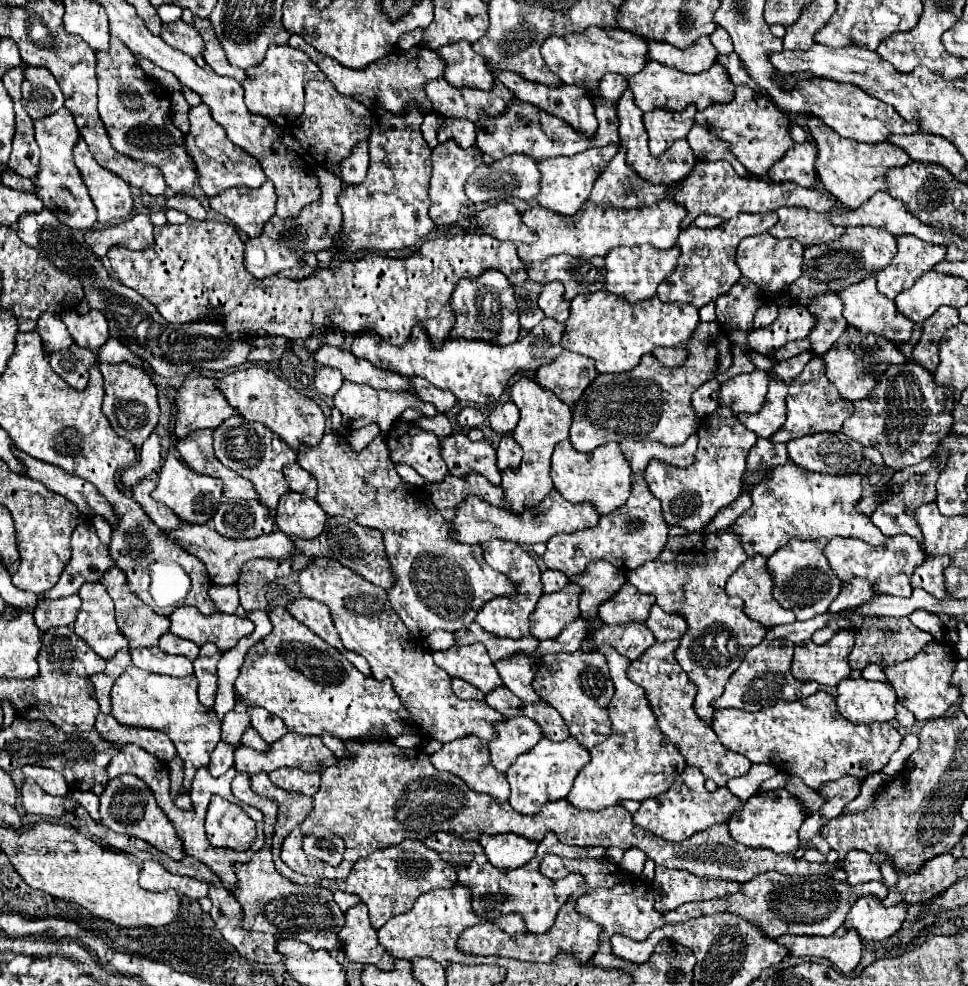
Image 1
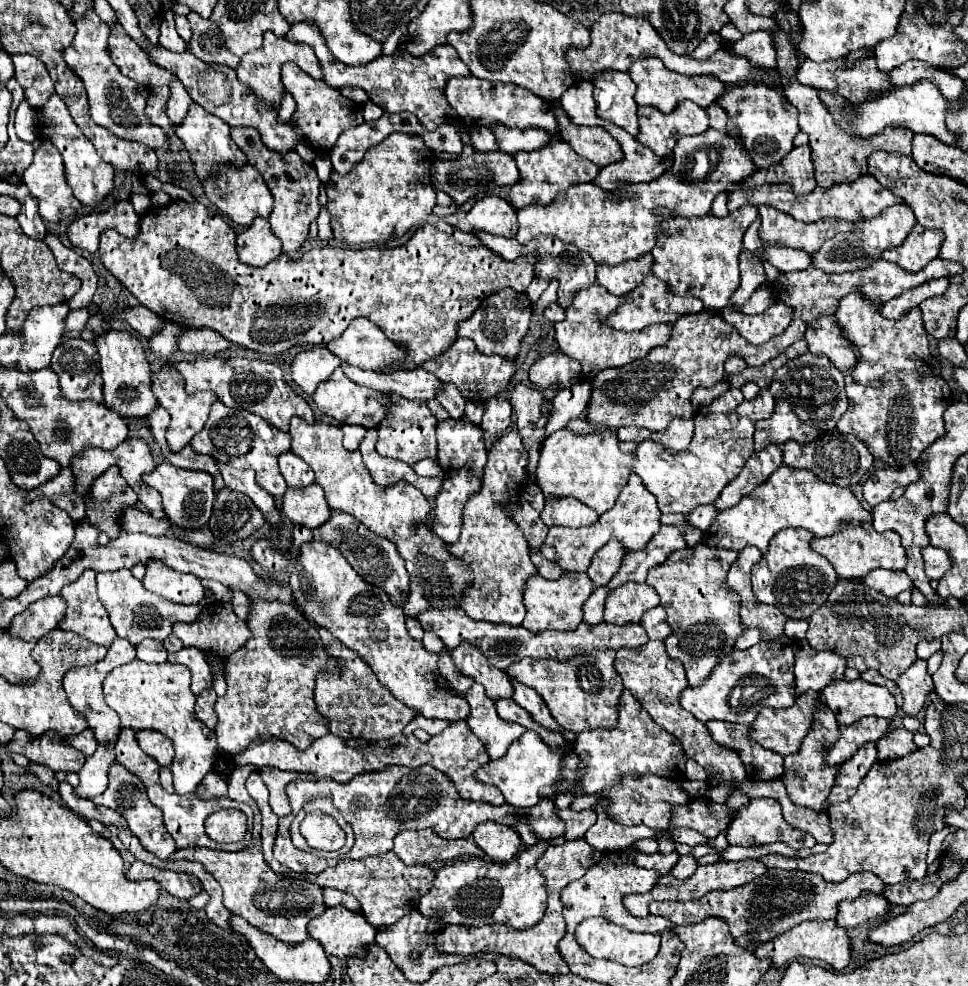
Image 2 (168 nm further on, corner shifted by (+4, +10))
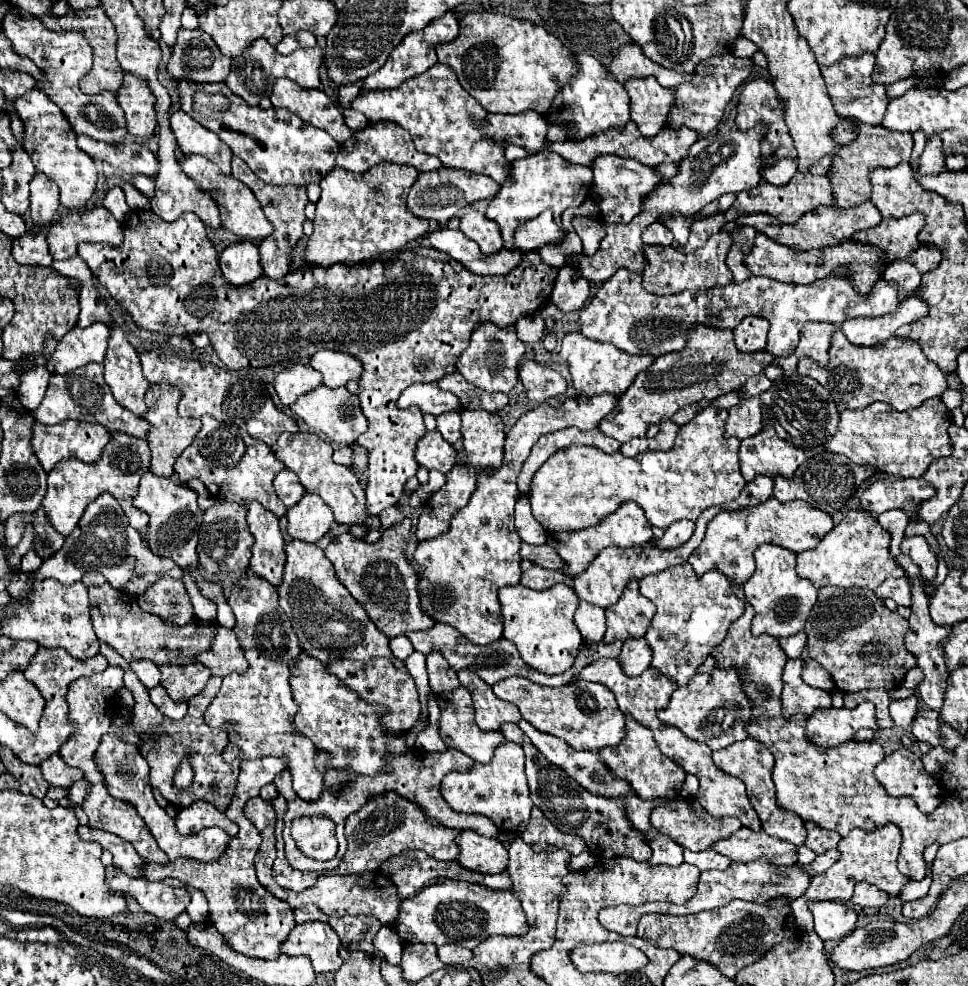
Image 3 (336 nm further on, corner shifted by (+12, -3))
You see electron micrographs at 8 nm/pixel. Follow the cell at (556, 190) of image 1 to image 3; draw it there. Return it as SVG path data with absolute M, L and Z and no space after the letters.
M540 152L522 160L512 160L510 170L512 178L504 182L500 194L496 194L486 208L486 216L498 222L504 244L512 244L512 234L520 222L534 218L544 210L552 210L556 222L560 222L566 208L580 206L580 202L586 198L580 194L580 190L590 188L592 184L592 170L588 166L574 166L554 152Z

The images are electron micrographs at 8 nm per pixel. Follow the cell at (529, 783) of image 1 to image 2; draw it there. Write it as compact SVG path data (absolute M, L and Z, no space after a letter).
M524 731L522 737L516 739L508 747L504 757L500 757L496 761L488 761L486 765L482 765L476 771L474 779L480 781L480 783L498 787L508 805L530 809L530 807L534 807L540 801L540 797L538 797L540 787L554 785L556 779L560 779L560 757L562 757L562 751L564 749L552 749L552 747L544 745L534 731Z

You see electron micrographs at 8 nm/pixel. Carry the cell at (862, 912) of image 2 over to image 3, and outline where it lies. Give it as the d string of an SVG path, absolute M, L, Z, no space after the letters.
M808 902L814 916L814 932L822 940L840 940L856 928L858 914L840 902Z

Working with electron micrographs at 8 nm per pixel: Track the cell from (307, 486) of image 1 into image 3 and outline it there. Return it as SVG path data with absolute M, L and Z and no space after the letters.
M284 468L282 472L276 474L274 478L274 490L280 496L280 500L290 508L296 502L300 502L300 498L304 496L304 488L300 484L300 480L296 478L296 474L288 468Z

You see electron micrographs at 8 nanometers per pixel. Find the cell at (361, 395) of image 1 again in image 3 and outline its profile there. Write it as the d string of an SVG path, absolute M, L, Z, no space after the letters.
M320 384L318 388L314 388L312 392L300 396L294 404L292 404L292 412L298 414L314 432L318 434L326 434L330 440L338 442L338 444L354 444L356 438L366 430L368 422L366 416L360 410L360 402L358 396L348 394L346 388L328 388L324 384Z

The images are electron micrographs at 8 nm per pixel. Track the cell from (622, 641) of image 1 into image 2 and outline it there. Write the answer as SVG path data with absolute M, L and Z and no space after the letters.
M444 607L444 609L428 609L416 617L422 625L424 631L432 631L436 637L442 639L446 649L456 649L462 641L468 641L476 645L484 657L496 667L496 669L506 669L508 665L524 659L524 657L534 657L534 659L556 659L556 661L568 661L576 655L584 655L590 651L604 651L604 649L620 649L620 647L640 647L648 641L644 627L642 625L588 625L580 623L580 629L576 633L560 633L560 631L544 631L544 633L528 633L522 625L512 627L512 625L488 625L486 621L472 621L460 607Z

